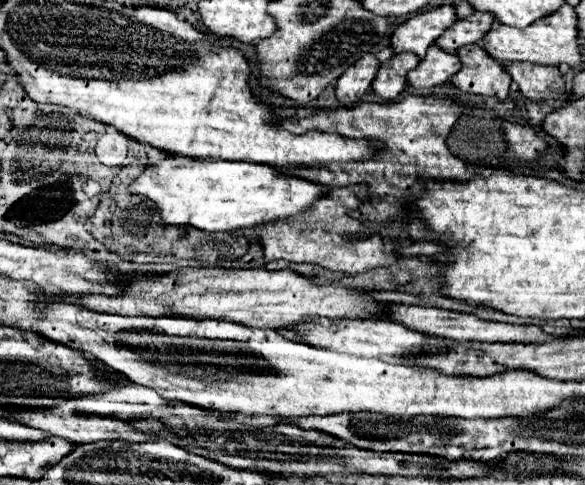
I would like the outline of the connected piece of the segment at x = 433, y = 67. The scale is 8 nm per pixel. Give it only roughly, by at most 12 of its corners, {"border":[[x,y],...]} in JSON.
{"border":[[435,44],[409,72],[407,84],[431,88],[461,68]]}

